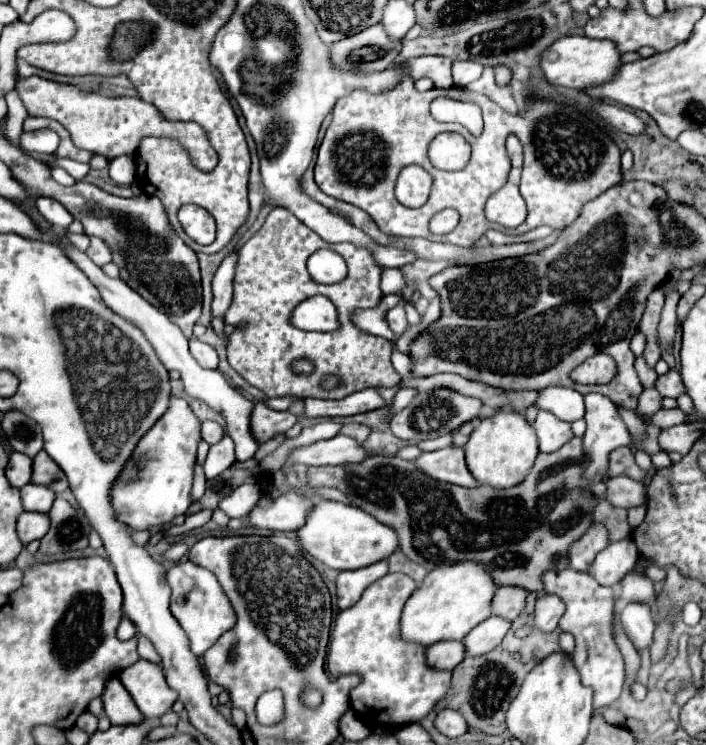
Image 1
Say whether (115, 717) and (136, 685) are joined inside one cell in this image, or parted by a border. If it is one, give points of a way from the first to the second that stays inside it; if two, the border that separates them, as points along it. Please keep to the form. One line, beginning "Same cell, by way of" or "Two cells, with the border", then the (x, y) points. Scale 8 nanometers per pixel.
Two cells, with the border (117, 676), (124, 685), (124, 688), (130, 693), (132, 700), (136, 703), (138, 710), (144, 715), (145, 719)

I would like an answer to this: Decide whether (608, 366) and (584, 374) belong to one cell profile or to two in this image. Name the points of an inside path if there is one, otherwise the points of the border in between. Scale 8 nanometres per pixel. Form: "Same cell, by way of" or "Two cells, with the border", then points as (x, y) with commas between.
Same cell, by way of (598, 373)

